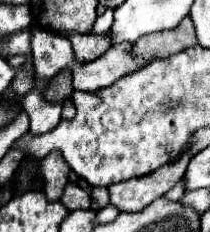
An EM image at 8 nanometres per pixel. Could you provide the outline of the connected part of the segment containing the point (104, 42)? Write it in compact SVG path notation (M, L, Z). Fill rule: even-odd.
M71 33L69 35L69 41L73 43L73 51L75 51L75 59L79 63L89 63L97 57L101 57L109 47L111 47L111 41L109 41L109 35L79 35L79 33Z

